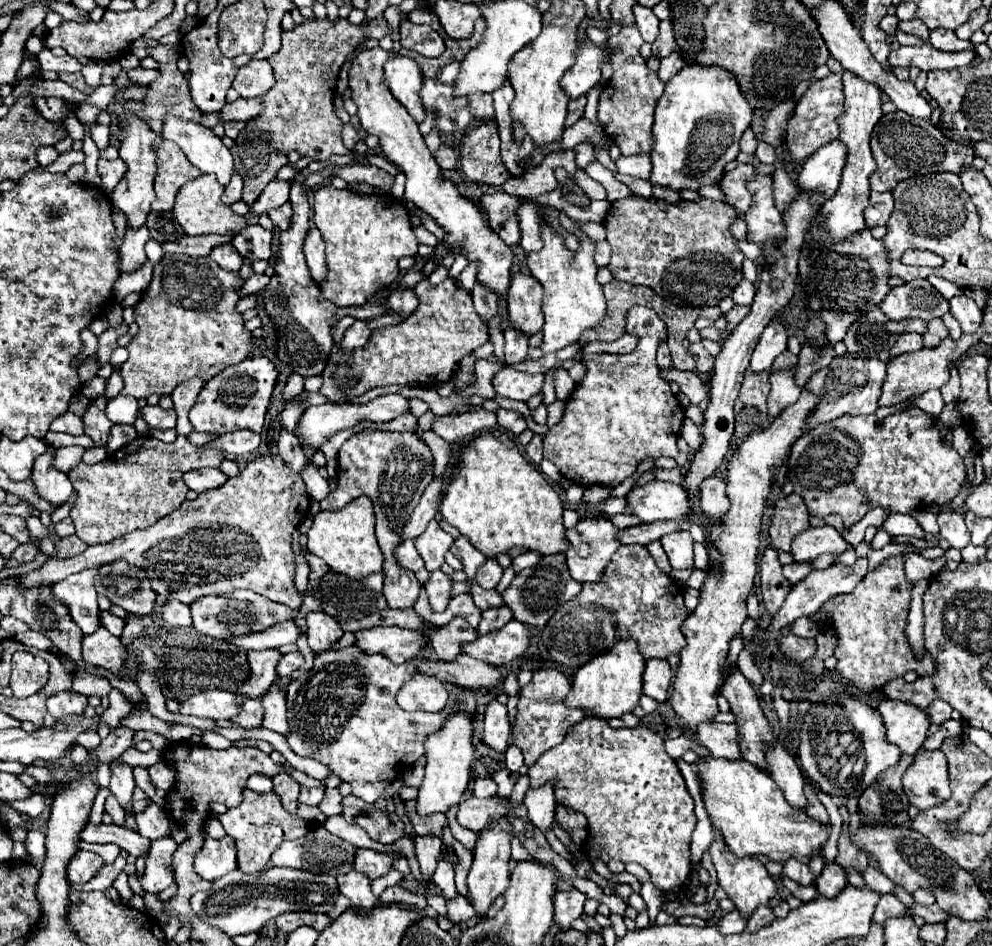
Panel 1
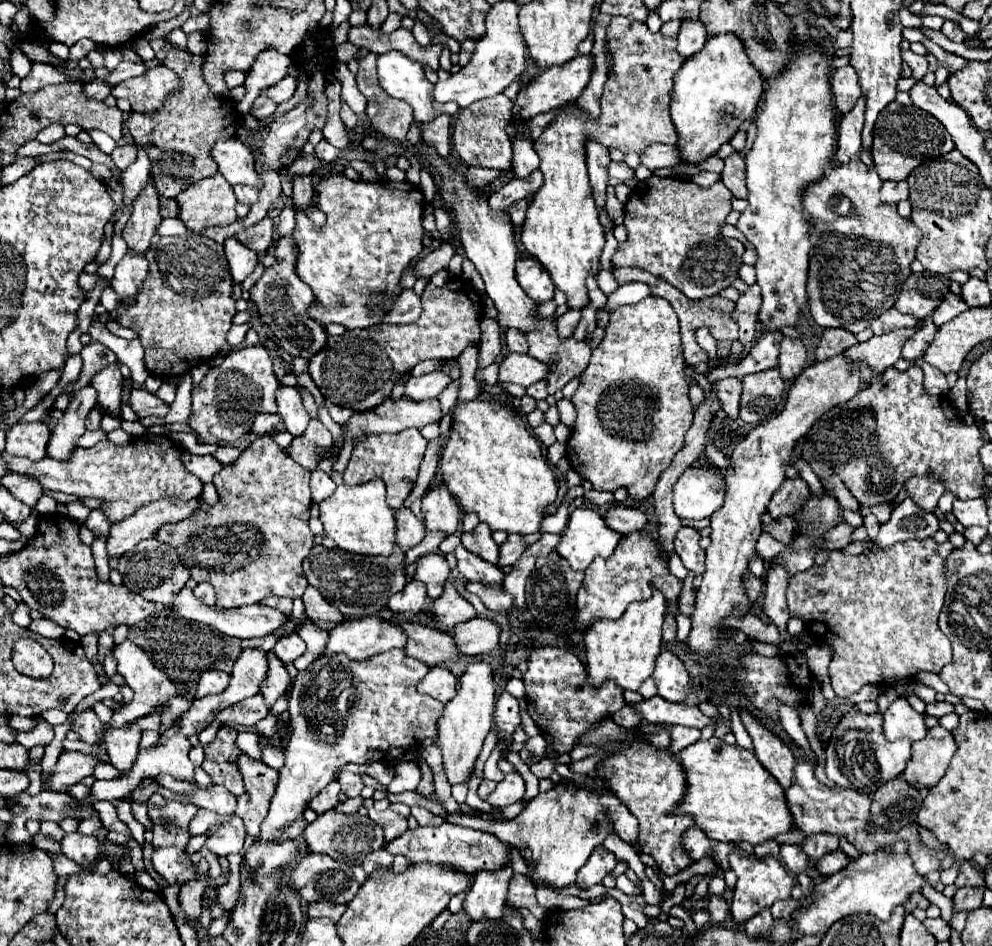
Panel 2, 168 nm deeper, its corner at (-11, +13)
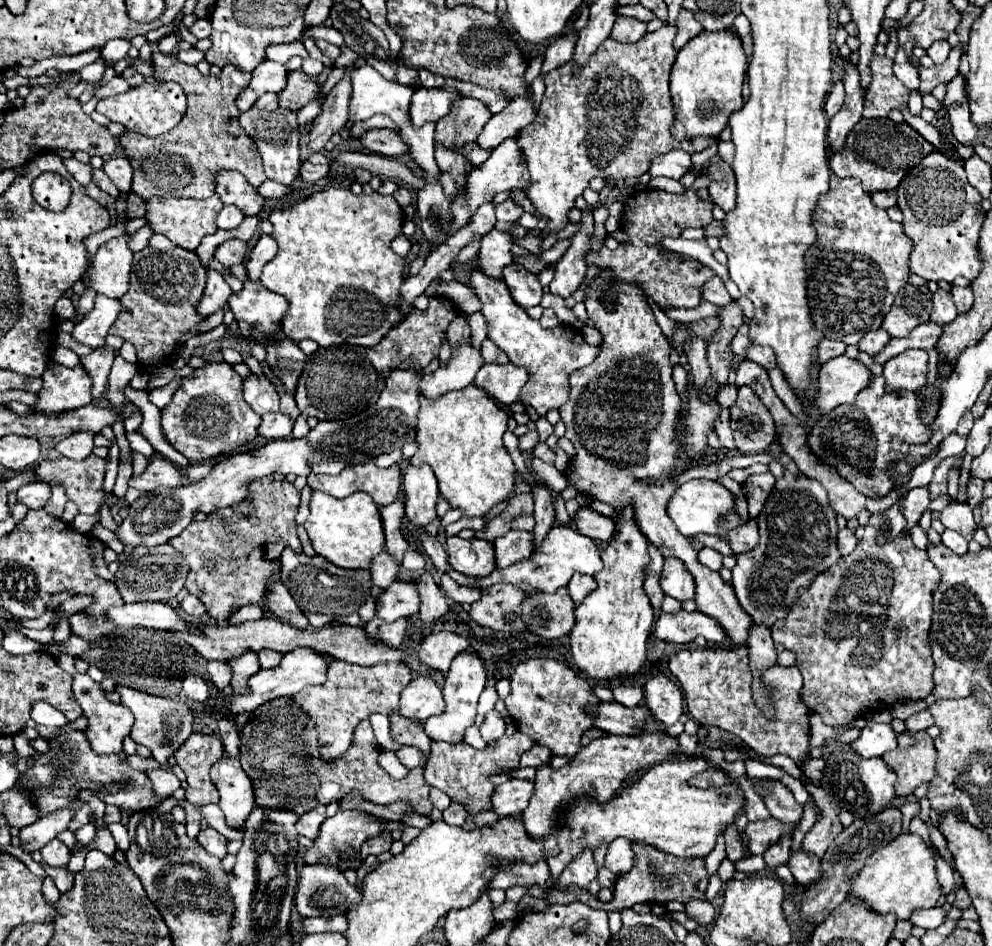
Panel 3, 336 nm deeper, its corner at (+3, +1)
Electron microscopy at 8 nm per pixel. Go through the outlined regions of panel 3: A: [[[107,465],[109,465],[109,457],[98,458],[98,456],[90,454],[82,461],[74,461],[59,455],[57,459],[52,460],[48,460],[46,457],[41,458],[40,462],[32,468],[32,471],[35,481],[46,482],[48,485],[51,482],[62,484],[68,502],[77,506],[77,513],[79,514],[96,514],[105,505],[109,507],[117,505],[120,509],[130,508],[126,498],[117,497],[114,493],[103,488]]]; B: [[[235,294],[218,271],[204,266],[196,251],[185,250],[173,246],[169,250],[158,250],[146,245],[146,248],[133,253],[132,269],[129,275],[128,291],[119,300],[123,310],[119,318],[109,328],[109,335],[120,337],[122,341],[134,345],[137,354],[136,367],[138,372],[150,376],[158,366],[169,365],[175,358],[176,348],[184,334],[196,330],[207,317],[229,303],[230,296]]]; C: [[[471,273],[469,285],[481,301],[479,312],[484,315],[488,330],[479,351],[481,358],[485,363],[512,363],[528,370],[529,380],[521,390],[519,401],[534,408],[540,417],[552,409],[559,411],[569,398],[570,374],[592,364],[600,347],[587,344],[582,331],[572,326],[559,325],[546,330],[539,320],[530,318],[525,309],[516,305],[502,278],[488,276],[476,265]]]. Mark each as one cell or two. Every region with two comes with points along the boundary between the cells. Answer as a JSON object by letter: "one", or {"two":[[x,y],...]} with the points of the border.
{"A":"one","B":{"two":[[208,268],[206,270],[203,296],[196,306],[200,313],[207,316]]},"C":{"two":[[487,336],[507,356],[510,362]]}}

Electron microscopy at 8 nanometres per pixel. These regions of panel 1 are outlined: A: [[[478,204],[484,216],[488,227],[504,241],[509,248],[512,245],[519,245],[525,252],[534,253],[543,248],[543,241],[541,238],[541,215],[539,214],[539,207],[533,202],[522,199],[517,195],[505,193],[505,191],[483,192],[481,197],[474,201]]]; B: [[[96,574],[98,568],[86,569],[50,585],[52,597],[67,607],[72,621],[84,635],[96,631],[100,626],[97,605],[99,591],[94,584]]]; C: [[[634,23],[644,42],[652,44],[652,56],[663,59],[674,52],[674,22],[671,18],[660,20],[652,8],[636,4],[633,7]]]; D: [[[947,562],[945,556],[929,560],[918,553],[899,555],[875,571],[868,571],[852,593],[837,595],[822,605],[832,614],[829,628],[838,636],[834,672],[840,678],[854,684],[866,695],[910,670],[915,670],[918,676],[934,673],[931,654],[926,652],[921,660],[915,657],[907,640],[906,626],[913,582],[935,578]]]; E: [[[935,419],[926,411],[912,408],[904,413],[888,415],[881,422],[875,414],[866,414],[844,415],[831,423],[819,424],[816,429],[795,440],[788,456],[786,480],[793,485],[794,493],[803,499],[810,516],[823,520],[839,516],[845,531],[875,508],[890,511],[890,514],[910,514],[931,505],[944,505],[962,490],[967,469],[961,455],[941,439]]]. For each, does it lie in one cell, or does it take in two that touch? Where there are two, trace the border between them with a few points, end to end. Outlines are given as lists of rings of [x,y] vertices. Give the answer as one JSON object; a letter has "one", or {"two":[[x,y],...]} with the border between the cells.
{"A":{"two":[[524,200],[515,212],[520,229],[518,243]]},"B":"one","C":{"two":[[660,20],[659,32],[652,43]]},"D":{"two":[[903,555],[903,572],[912,582]]},"E":"one"}

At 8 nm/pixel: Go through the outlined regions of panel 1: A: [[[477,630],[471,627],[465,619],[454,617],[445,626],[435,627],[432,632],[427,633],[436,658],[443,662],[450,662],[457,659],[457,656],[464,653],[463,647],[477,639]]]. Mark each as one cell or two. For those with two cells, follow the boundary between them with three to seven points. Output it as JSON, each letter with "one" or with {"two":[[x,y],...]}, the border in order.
{"A":"one"}

